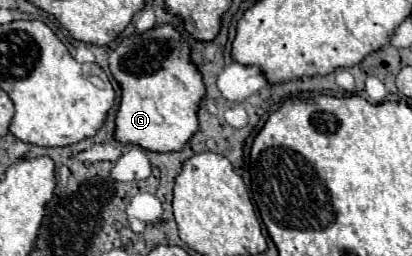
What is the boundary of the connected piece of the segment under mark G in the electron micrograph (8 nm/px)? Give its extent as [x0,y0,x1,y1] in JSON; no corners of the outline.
[109,26,205,152]

